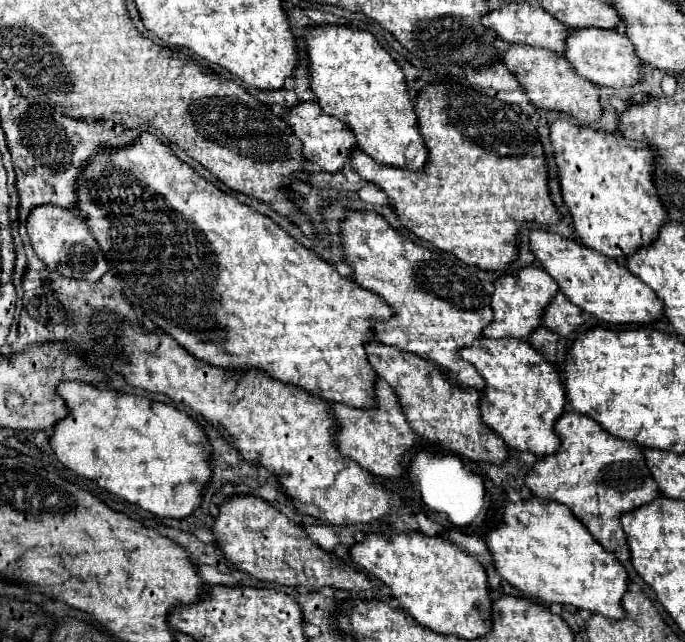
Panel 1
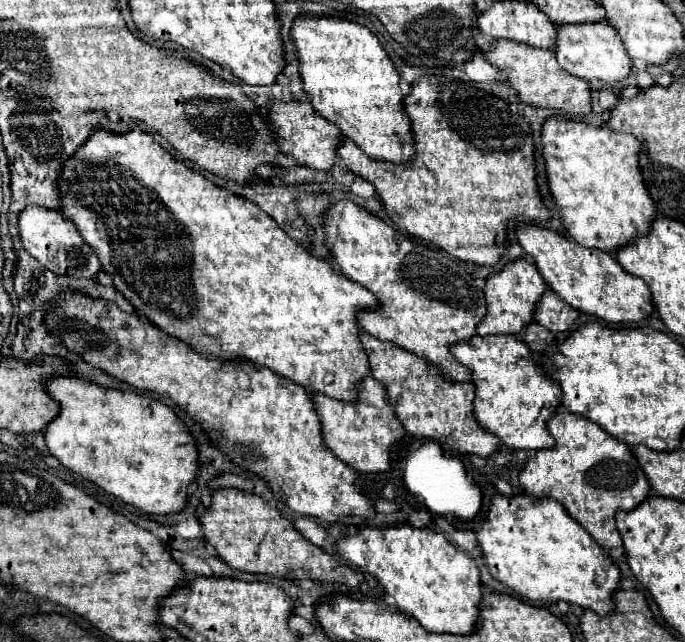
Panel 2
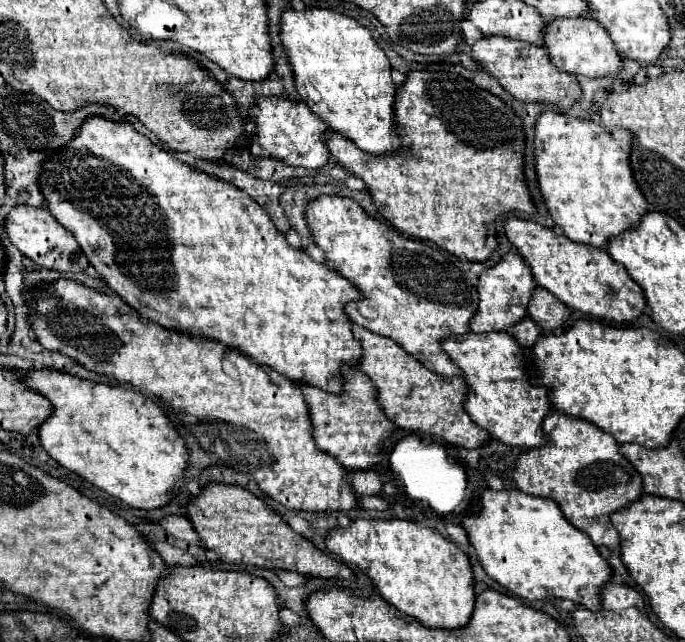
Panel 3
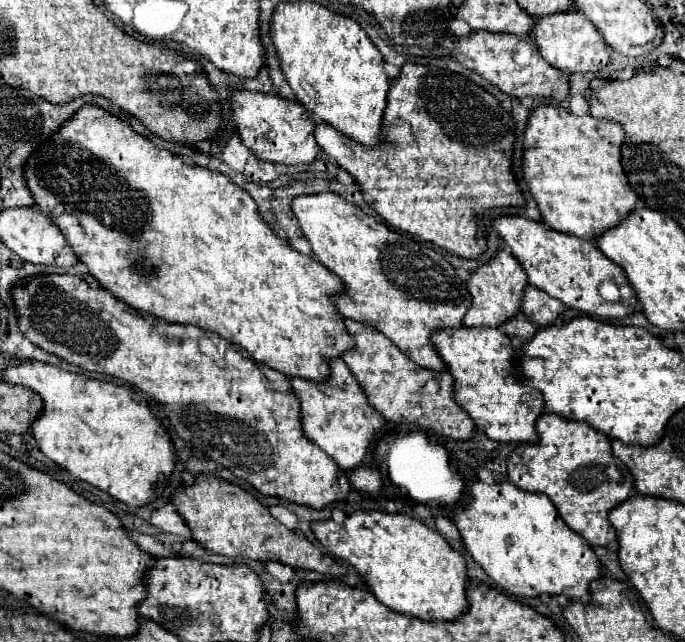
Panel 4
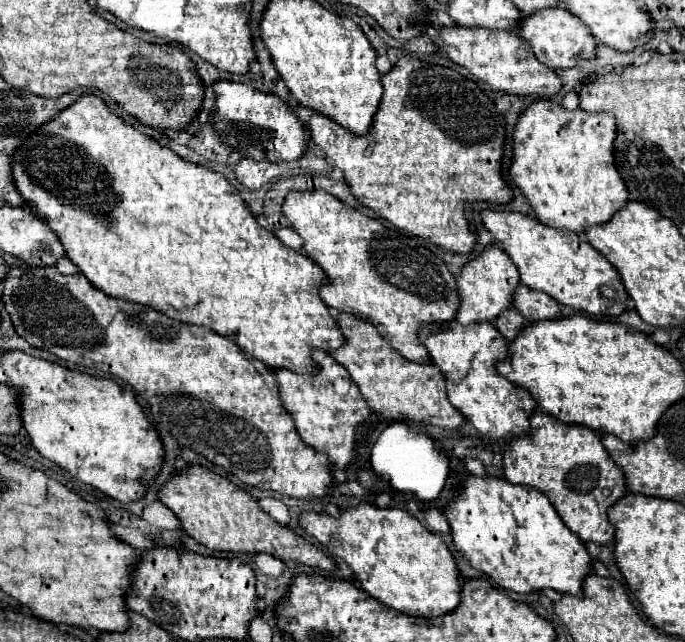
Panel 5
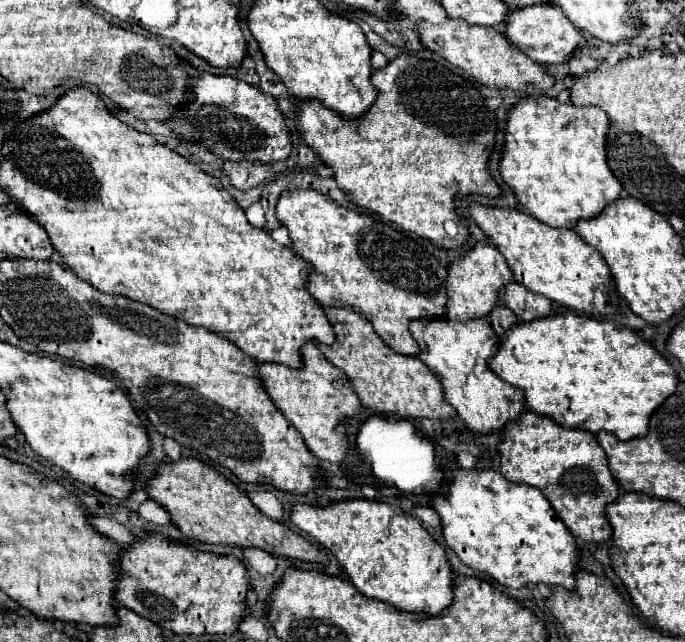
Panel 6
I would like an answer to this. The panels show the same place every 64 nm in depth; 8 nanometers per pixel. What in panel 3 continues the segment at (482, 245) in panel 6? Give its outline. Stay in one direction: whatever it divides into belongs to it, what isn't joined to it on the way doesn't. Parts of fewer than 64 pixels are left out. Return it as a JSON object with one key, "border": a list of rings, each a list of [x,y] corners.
{"border":[[[508,252],[496,266],[484,270],[484,274],[478,278],[478,312],[470,320],[472,332],[500,332],[514,326],[522,316],[526,316],[526,306],[532,296],[532,290],[536,288],[536,282],[530,274],[530,268],[526,262],[516,254]]]}

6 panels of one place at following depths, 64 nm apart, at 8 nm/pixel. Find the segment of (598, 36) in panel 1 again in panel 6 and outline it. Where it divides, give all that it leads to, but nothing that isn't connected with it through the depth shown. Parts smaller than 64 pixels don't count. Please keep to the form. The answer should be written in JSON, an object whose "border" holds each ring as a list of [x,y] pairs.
{"border":[[[534,4],[524,6],[522,10],[510,10],[504,22],[504,36],[512,46],[516,46],[518,50],[526,50],[526,56],[542,66],[566,62],[576,48],[586,44],[582,32],[570,24],[560,8],[552,4]]]}

